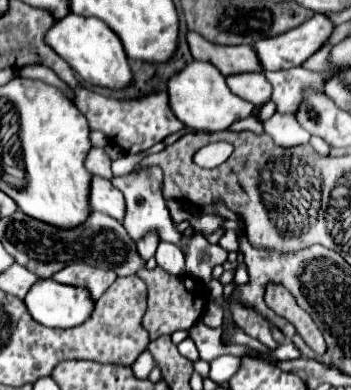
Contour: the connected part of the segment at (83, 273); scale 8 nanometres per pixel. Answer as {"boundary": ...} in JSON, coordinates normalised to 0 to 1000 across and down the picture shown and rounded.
{"boundary":[[[197,677],[151,708],[151,718],[162,718],[168,728],[197,728],[254,744],[265,774],[288,764],[288,754],[328,723],[328,713],[333,708],[322,703],[322,692],[288,692],[254,677]]]}

